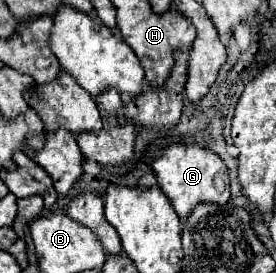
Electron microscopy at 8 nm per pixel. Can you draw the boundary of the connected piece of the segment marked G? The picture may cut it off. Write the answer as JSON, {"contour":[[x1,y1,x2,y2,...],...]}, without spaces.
{"contour":[[173,143,173,145,165,147,163,155,153,161,153,169,157,173,157,183,159,183,161,191,165,191,165,195,173,203,181,221,189,215,189,211,191,211,191,207,195,207,195,203,201,203,201,201,227,203,229,201,229,195,231,195,229,173,227,173,223,159,217,153,203,149,195,143,191,143,191,145]]}

